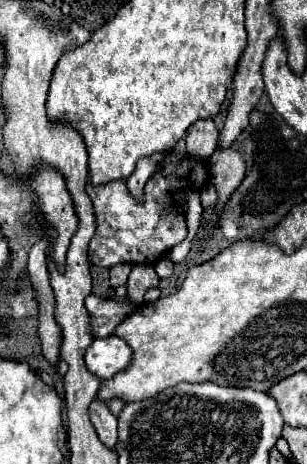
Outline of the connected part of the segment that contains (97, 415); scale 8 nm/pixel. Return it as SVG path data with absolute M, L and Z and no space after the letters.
M101 400L91 402L89 416L91 416L91 422L93 422L97 436L103 440L105 446L113 448L117 442L117 416L113 416Z

